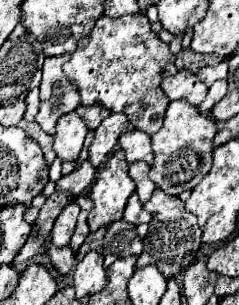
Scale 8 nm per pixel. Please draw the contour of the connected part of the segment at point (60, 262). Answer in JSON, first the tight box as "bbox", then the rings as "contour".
{"bbox":[48,245,76,275],"contour":[[[50,245],[48,255],[50,255],[52,265],[54,265],[62,275],[66,275],[66,273],[74,267],[74,263],[76,263],[76,257],[74,257],[74,251],[70,249],[70,245],[66,245],[66,247],[54,247],[54,245]]]}

